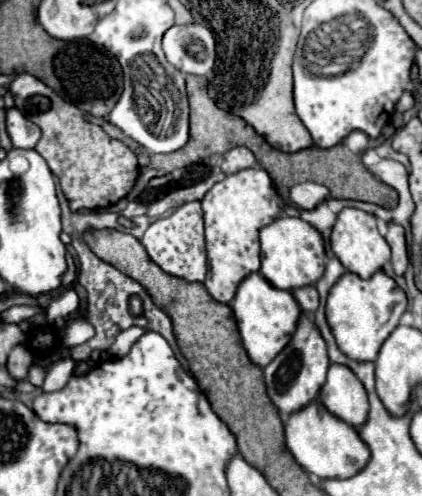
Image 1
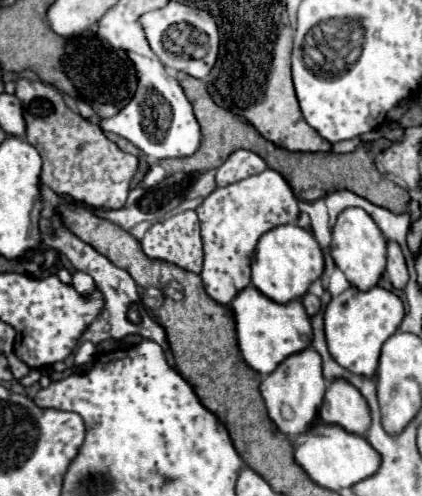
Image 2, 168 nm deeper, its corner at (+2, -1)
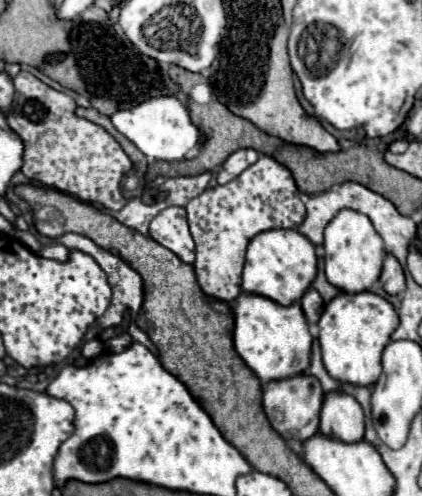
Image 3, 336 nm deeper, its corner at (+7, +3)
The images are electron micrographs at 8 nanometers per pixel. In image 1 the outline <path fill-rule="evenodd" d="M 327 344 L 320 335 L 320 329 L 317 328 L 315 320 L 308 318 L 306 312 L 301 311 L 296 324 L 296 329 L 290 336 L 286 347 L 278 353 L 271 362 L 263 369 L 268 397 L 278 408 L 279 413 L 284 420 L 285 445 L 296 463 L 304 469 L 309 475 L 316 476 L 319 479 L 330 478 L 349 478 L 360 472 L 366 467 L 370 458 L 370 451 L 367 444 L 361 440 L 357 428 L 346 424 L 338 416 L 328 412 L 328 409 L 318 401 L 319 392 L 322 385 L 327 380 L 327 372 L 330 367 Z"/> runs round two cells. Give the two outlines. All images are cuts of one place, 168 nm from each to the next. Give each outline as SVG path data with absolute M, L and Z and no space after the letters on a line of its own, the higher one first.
M301 311L288 344L263 369L268 397L283 417L318 400L322 385L327 380L330 364L328 347L320 335L320 329L317 328L315 320Z
M318 400L285 416L284 431L284 448L292 453L294 460L304 471L319 479L354 476L366 467L370 458L367 444L361 440L357 428L328 412Z

